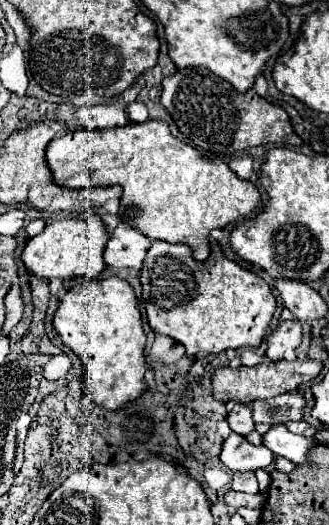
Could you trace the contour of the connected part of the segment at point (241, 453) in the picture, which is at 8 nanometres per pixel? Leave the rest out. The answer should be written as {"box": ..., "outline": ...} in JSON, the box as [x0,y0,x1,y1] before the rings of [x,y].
{"box":[221,432,273,470],"outline":[[[231,432],[231,436],[223,442],[221,462],[231,470],[257,470],[273,464],[273,452],[265,446],[253,446],[243,436]]]}

